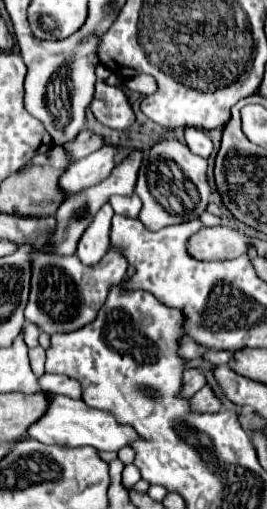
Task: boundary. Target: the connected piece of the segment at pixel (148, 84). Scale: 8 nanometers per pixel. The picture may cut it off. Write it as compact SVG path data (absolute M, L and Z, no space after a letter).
M137 75L137 77L127 81L127 87L131 91L141 93L141 95L153 95L157 91L157 81L153 77L149 77L149 75Z

